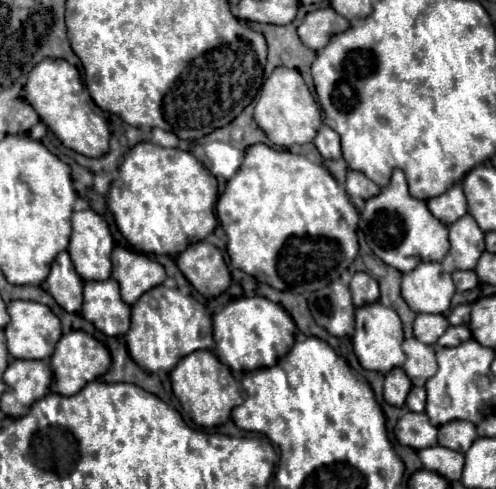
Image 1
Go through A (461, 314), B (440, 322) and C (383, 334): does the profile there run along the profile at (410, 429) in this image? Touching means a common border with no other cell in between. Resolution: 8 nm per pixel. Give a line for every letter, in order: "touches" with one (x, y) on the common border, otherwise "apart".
A: apart
B: apart
C: apart

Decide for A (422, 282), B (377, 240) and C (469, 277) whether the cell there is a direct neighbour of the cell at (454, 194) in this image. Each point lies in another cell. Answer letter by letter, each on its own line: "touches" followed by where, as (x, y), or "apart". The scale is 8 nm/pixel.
A: apart
B: touches (434, 215)
C: apart

